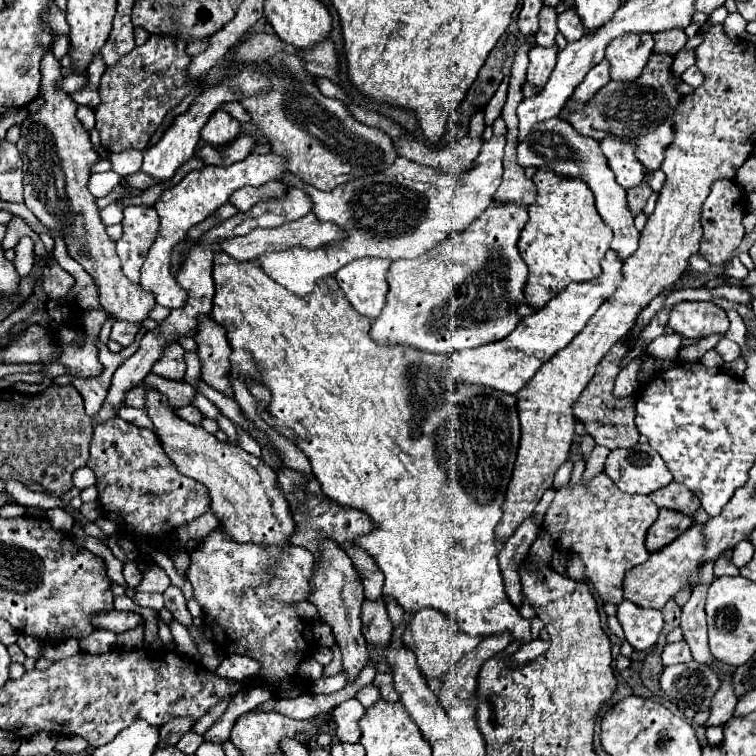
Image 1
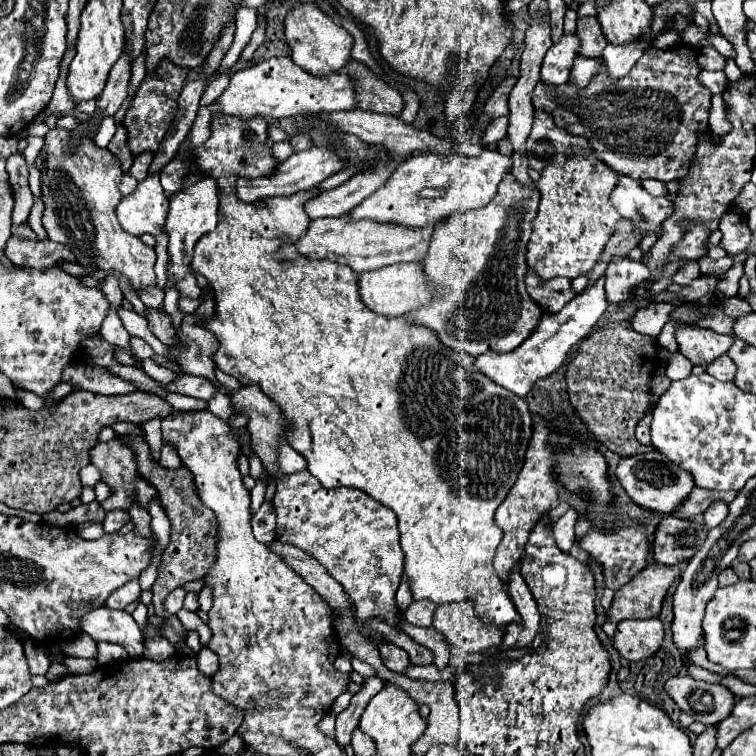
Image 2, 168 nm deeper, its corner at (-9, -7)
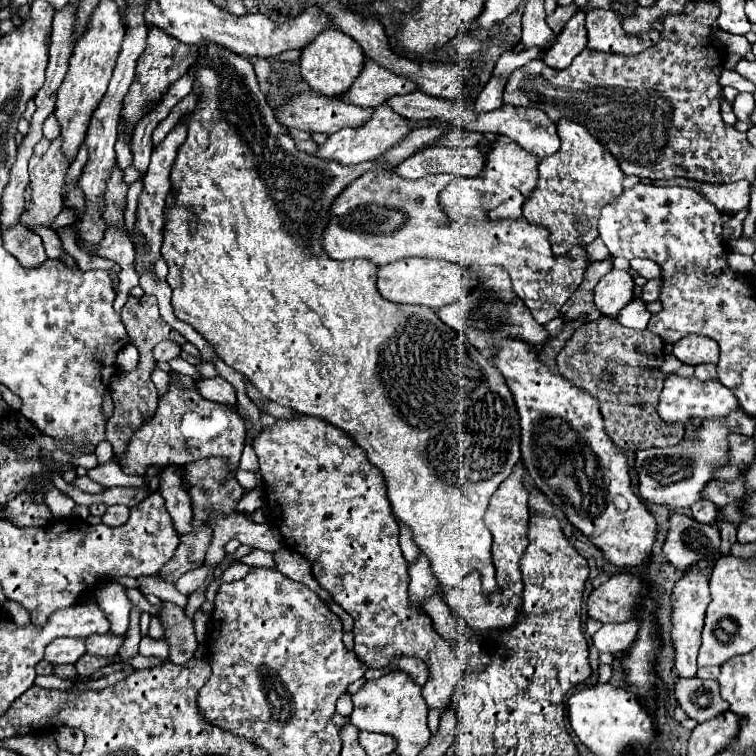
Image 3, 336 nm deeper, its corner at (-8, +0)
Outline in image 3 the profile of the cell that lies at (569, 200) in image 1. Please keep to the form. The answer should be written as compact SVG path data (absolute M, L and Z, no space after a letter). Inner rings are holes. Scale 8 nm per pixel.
M559 120L557 134L561 138L561 148L539 162L539 180L535 192L531 192L523 204L523 216L529 222L547 226L555 256L563 256L573 244L587 246L599 236L599 210L623 192L625 174L621 172L615 156L611 156L611 152L607 152L603 144L599 144L599 140L595 140L595 136L591 136L581 124L575 124L573 120Z

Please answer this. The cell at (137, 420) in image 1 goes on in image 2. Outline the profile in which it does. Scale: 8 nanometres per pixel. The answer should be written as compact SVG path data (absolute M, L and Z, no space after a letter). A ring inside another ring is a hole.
M162 441L162 449L160 449L160 465L168 467L168 469L182 467L180 457L176 455L176 451L172 451L172 447L168 447L168 443L164 443L164 441Z

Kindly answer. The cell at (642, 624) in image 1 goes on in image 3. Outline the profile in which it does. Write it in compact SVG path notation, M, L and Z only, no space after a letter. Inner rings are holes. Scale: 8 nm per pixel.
M627 620L627 622L619 622L619 624L603 624L591 636L591 642L599 652L619 654L635 642L637 630L639 630L637 620Z

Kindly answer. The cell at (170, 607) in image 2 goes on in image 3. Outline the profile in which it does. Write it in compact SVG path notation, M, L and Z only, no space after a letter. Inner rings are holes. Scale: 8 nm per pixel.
M203 564L203 566L199 566L199 568L193 568L191 572L185 572L185 574L175 582L175 586L177 586L177 590L179 590L181 594L189 596L189 594L193 594L197 588L203 586L203 582L211 576L211 572L213 572L213 568L207 566L207 564Z

